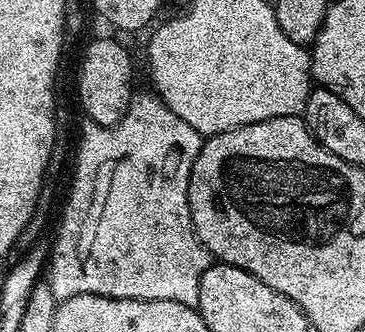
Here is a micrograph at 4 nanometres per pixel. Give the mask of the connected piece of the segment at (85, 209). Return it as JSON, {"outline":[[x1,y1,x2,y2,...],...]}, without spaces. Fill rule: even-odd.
{"outline":[[154,93,136,94,127,106,125,117,121,117,121,121,117,121,117,125,102,127,90,121,84,122,84,124,79,141,77,137,77,150,74,152,73,158,73,174,75,173,75,176,69,179,71,192,67,195,67,208,63,211,63,220,59,223,59,236,57,234,54,236,53,250,49,255,49,273,51,269,49,282,53,289,53,297,62,301,78,295,100,295,114,299,177,301,181,305,198,308,201,277,205,273,205,269,211,267,213,256,204,249,203,243,195,236,187,190,189,189,189,173,193,169,193,161,197,157,197,153,203,147,204,136,199,135,197,129,193,129,193,125,181,121,181,117,177,117,177,113,173,113,173,109,166,107,162,99]]}

